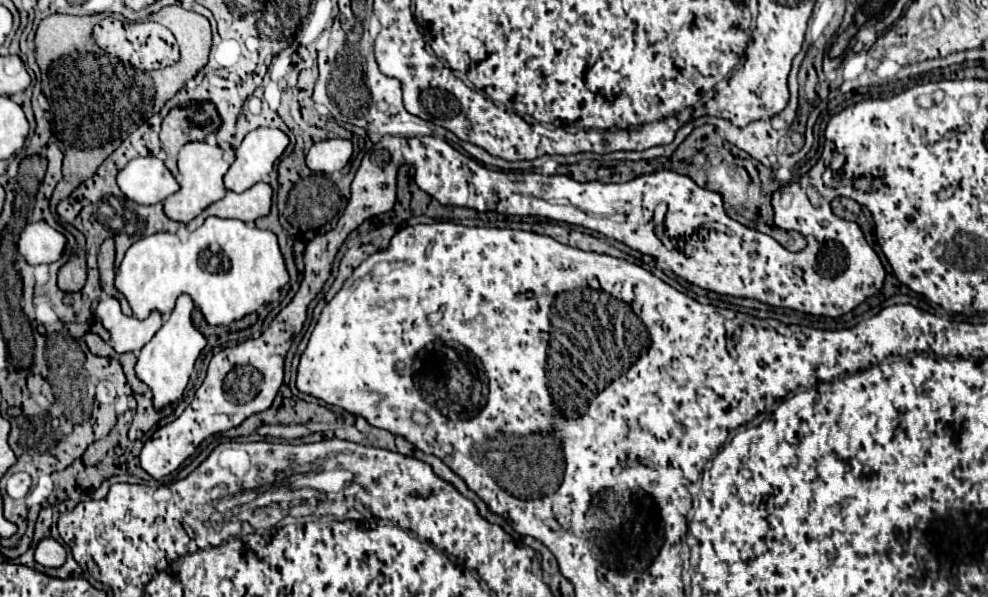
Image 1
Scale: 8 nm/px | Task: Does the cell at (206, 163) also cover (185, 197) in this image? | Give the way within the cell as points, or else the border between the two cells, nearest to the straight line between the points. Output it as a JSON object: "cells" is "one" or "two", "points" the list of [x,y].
{"cells":"one","points":[[199,183]]}

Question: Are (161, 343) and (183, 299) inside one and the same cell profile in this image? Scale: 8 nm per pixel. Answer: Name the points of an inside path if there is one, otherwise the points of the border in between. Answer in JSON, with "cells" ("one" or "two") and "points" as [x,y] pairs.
{"cells":"one","points":[[181,322]]}

